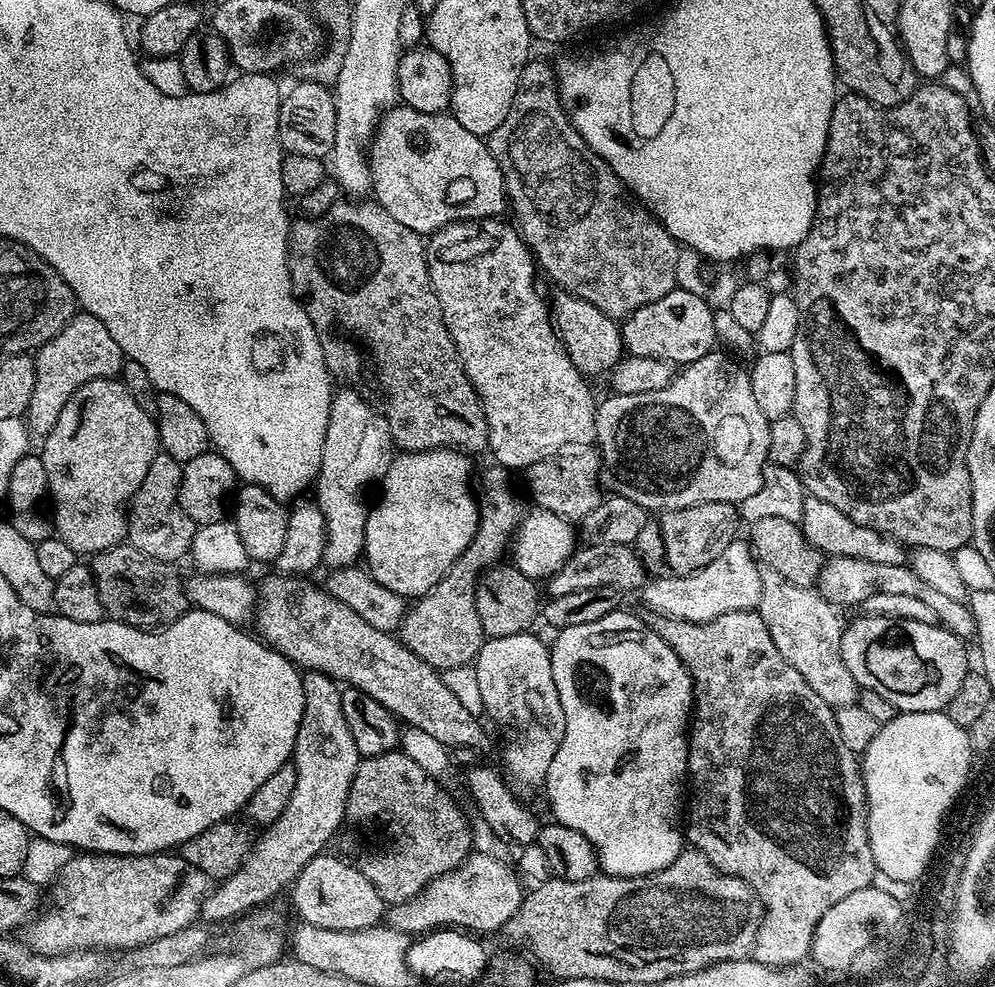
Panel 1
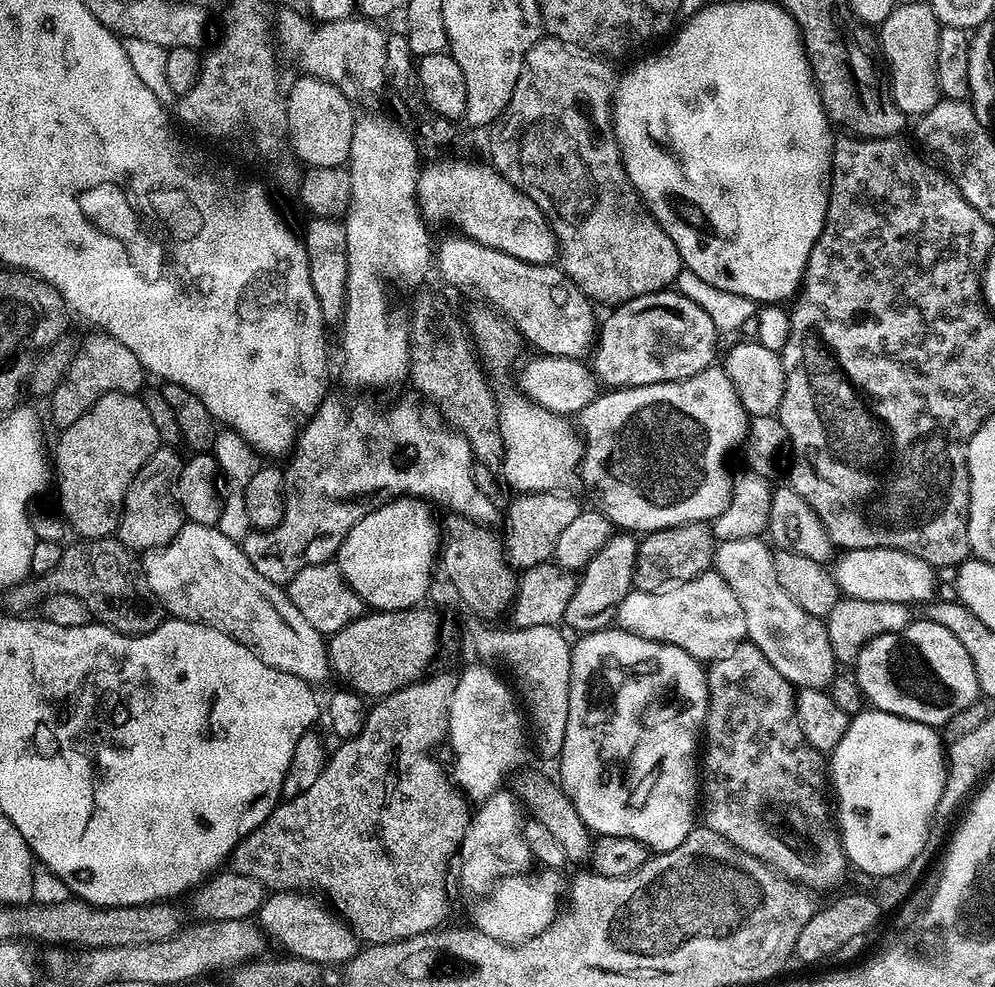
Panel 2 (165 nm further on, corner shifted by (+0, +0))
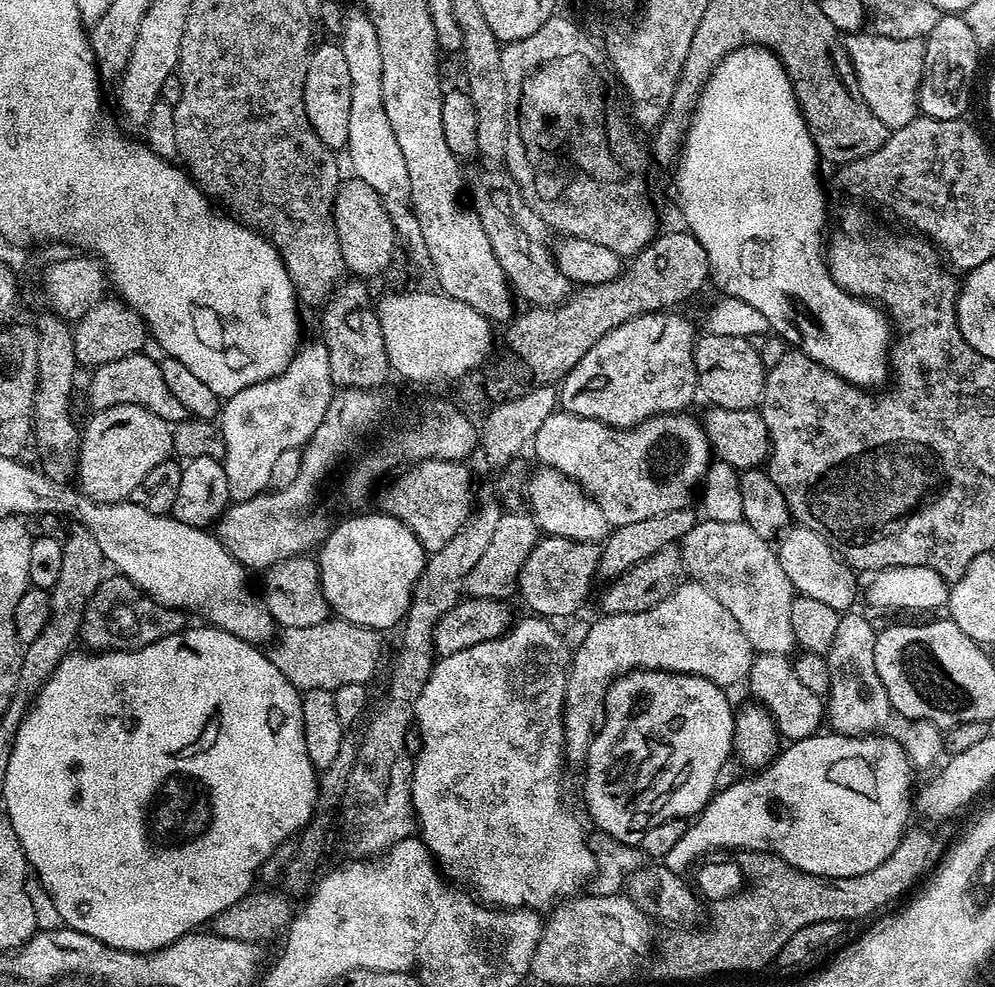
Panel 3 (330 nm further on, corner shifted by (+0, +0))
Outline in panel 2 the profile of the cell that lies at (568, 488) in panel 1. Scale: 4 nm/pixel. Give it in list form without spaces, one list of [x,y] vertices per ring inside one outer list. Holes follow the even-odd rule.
[[[525,492],[516,494],[508,501],[502,516],[502,543],[504,554],[513,569],[523,570],[539,564],[549,563],[553,559],[552,551],[562,535],[562,530],[578,518],[582,504],[575,500],[575,495],[558,492]]]

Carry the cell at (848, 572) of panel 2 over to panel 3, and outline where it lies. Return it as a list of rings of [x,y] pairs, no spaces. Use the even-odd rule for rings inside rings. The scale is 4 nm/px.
[[[799,526],[785,528],[775,550],[782,570],[786,570],[786,578],[790,578],[793,589],[799,595],[818,598],[818,602],[826,602],[826,606],[841,614],[855,605],[852,603],[856,600],[857,573],[837,556],[835,550],[822,537],[814,534],[814,530]]]

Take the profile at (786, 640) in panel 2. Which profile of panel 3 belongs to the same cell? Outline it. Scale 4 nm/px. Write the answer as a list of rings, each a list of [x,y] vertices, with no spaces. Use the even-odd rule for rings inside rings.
[[[704,518],[679,541],[678,547],[685,573],[703,584],[730,610],[734,622],[742,626],[742,634],[746,634],[753,653],[788,656],[791,648],[797,647],[794,629],[790,626],[794,589],[769,541],[754,534],[743,520],[714,522]]]

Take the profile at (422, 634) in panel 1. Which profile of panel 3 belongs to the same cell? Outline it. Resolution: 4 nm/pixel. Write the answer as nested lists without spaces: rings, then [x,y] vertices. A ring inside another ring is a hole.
[[[329,618],[316,626],[281,627],[271,645],[270,655],[274,666],[278,666],[278,670],[282,670],[284,677],[301,693],[319,688],[335,692],[338,686],[371,685],[380,668],[380,655],[384,652],[380,636],[377,629]]]

